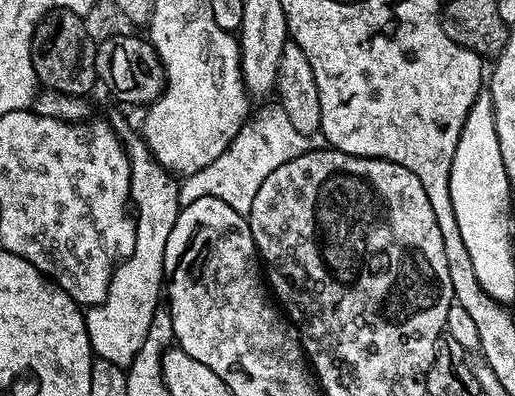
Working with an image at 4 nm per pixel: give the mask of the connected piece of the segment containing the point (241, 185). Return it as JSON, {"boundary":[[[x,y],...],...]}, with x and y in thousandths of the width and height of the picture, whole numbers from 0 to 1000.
{"boundary":[[[528,260],[528,268],[505,278],[495,293],[491,288],[470,313],[443,376],[419,396],[417,407],[351,455],[346,470],[348,520],[363,523],[390,497],[404,495],[435,508],[468,543],[480,545],[489,528],[499,480],[530,429],[598,381],[627,379],[633,369],[633,348],[621,331],[608,341],[583,336],[583,326],[569,321],[548,270]]]}

